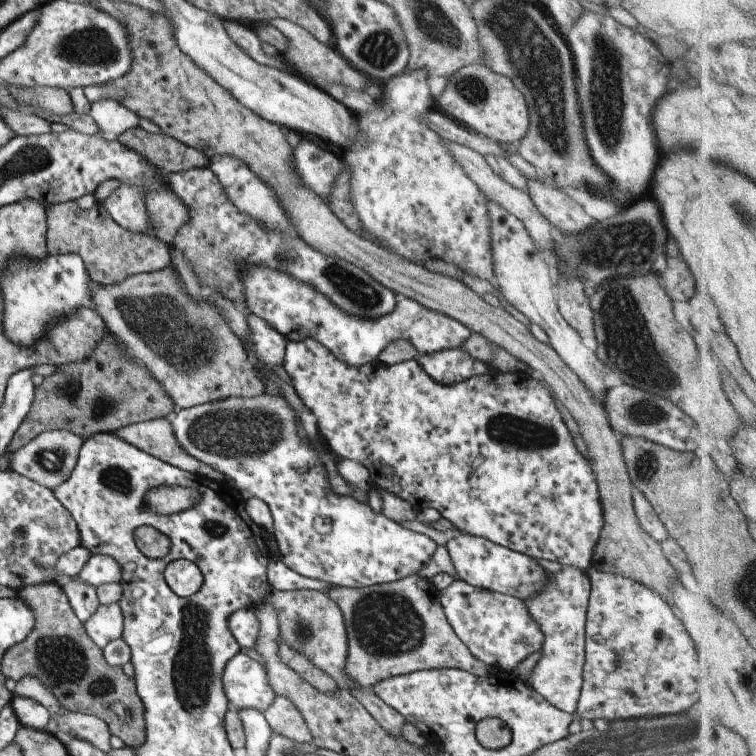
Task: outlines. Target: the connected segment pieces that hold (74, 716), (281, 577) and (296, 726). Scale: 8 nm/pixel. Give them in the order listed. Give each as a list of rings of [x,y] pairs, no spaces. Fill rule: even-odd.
[[[65,709],[56,713],[59,716],[57,720],[59,736],[61,734],[68,736],[71,733],[76,736],[77,740],[88,740],[102,753],[106,753],[110,749],[109,737],[111,734],[105,722],[93,715],[74,713],[73,711],[67,712]]]
[[[271,559],[267,564],[267,581],[275,591],[292,591],[300,589],[315,589],[327,594],[330,584],[315,578],[301,576],[293,570],[289,570],[283,562],[277,559]]]
[[[275,694],[273,700],[262,712],[270,732],[298,743],[311,743],[312,736],[299,709],[283,695]]]

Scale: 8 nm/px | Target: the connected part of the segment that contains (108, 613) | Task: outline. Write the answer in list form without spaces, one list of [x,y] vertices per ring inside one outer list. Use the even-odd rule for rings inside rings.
[[[118,603],[97,605],[94,613],[82,625],[87,636],[103,648],[109,641],[122,636],[122,612]]]

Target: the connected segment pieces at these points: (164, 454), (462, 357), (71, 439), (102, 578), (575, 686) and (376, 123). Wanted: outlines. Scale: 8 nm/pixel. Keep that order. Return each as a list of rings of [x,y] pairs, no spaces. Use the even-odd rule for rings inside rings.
[[[165,417],[135,423],[120,428],[113,434],[182,471],[198,474],[216,483],[230,482],[230,478],[222,472],[193,459],[189,453],[186,453],[178,445],[170,422]]]
[[[461,347],[417,353],[414,358],[417,364],[435,382],[441,384],[456,383],[473,375],[482,375],[488,370],[484,361],[473,358]]]
[[[61,429],[43,431],[27,444],[8,452],[8,459],[6,460],[8,469],[32,480],[39,486],[53,490],[69,478],[83,440],[80,436]]]
[[[91,555],[81,567],[77,576],[95,588],[101,583],[119,583],[121,580],[120,566],[107,555]]]
[[[569,565],[562,566],[564,570],[561,572],[555,574],[547,572],[547,589],[539,591],[532,599],[521,601],[544,636],[539,650],[541,658],[525,682],[551,706],[571,715],[576,712],[576,702],[582,683],[584,622],[590,584],[586,572]]]
[[[407,69],[392,76],[384,85],[378,107],[355,117],[358,139],[349,149],[340,152],[344,166],[352,168],[350,203],[364,226],[363,230],[381,240],[392,253],[414,263],[423,264],[427,259],[441,259],[454,264],[461,272],[480,279],[492,276],[492,256],[488,236],[488,212],[484,198],[466,172],[447,154],[444,142],[421,122],[423,114],[431,112],[428,92],[428,74],[421,69]]]

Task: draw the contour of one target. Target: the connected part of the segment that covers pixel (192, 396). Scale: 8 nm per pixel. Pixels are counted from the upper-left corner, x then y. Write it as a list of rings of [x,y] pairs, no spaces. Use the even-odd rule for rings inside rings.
[[[173,264],[158,271],[130,276],[116,285],[92,285],[91,308],[104,320],[107,332],[131,351],[132,356],[163,387],[172,404],[181,409],[225,397],[254,397],[263,393],[266,387],[266,382],[249,362],[248,352],[229,329],[225,318],[204,297],[207,296],[202,292],[199,300],[191,299]]]

